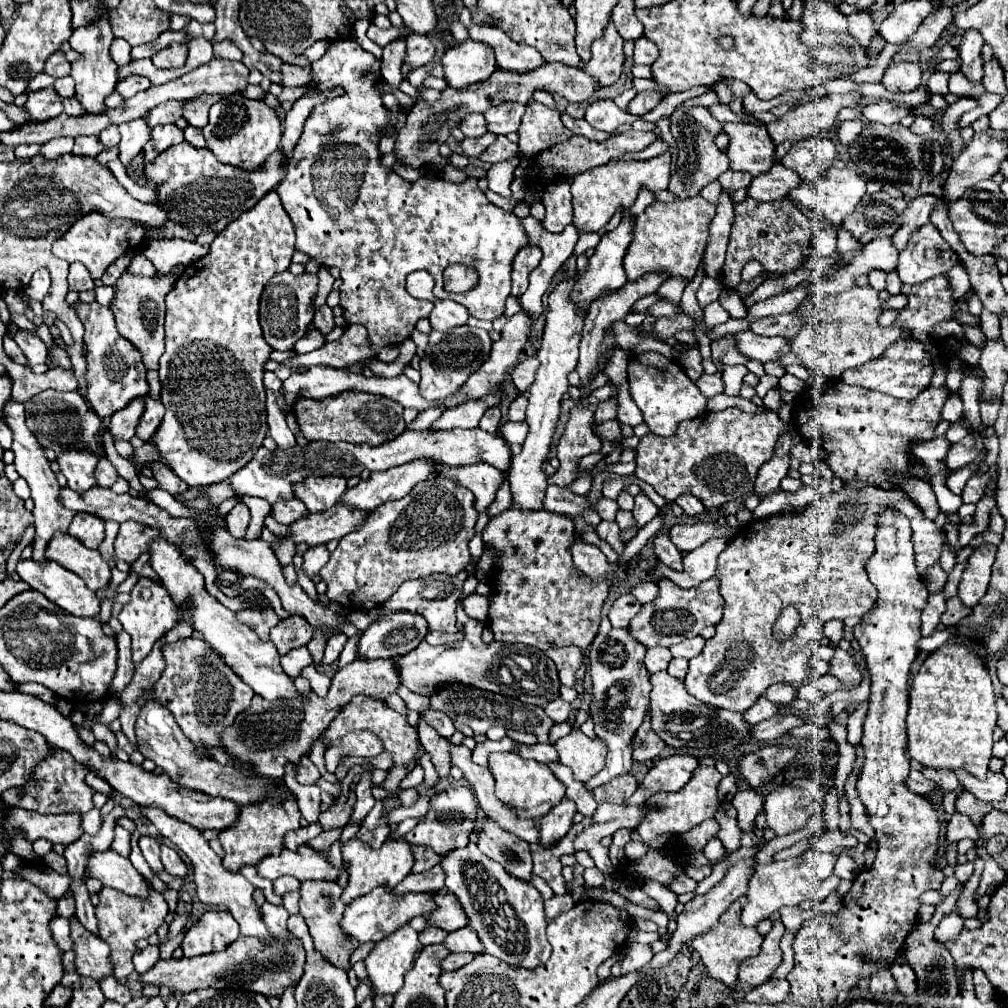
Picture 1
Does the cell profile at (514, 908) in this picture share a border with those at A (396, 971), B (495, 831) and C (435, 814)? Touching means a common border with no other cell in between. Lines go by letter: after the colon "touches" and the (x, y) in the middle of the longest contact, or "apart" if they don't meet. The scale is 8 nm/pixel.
A: apart
B: touches (501, 864)
C: touches (455, 847)

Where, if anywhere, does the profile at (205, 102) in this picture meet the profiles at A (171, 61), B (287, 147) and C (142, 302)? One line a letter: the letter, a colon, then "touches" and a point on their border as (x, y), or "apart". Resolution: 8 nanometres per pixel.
A: apart
B: apart
C: apart

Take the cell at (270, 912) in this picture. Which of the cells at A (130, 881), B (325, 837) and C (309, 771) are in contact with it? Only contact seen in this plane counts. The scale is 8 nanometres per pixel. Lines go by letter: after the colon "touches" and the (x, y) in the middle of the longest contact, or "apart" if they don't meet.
A: apart
B: apart
C: apart

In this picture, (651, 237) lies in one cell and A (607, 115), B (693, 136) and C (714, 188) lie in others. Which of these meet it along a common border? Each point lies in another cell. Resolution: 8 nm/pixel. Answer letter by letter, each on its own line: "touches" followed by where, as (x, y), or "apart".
A: apart
B: touches (687, 198)
C: touches (707, 200)

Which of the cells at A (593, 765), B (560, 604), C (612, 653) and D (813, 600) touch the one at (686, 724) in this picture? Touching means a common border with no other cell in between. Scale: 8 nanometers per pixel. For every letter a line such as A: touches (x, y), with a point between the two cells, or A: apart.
A: apart
B: apart
C: touches (649, 693)
D: touches (707, 703)

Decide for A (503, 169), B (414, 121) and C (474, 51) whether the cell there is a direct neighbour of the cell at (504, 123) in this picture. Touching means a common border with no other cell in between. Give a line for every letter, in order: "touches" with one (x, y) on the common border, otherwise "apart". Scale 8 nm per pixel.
A: apart
B: touches (505, 101)
C: apart

